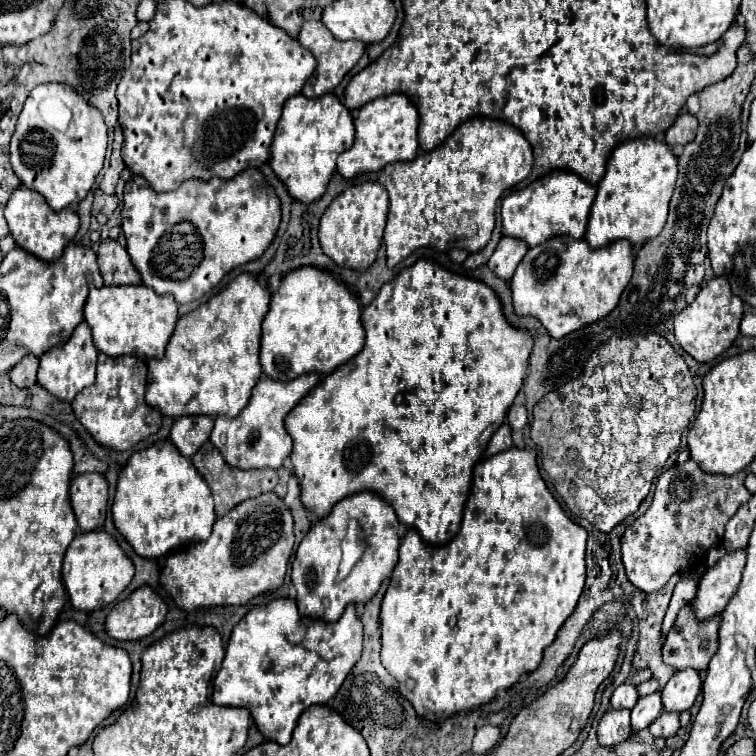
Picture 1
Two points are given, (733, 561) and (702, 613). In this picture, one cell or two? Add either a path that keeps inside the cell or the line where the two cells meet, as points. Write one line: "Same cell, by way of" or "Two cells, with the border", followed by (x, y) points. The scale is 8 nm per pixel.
Same cell, by way of (730, 572)

